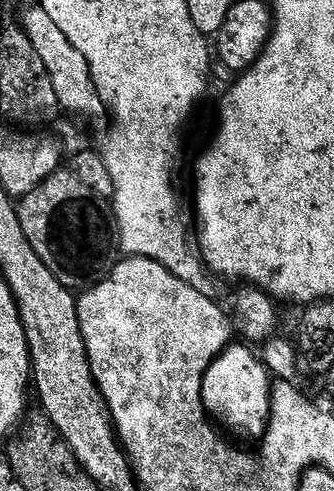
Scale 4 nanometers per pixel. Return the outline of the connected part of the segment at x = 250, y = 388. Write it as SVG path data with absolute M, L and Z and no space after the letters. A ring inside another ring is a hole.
M232 343L205 371L203 406L224 430L232 429L243 437L259 439L267 429L267 420L271 414L272 384L273 378L263 366L256 350L243 343Z

